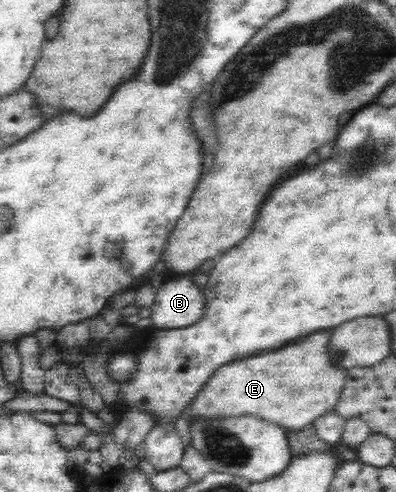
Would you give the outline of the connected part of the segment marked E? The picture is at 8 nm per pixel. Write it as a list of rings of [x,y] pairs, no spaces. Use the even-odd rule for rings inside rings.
[[[329,330],[315,332],[315,334],[299,338],[293,344],[287,344],[283,348],[257,353],[243,358],[243,360],[232,360],[226,365],[220,366],[208,378],[208,381],[191,402],[187,420],[191,422],[197,417],[199,419],[203,417],[205,420],[216,420],[216,418],[240,417],[243,414],[251,414],[251,416],[271,420],[271,422],[279,424],[281,428],[289,428],[289,430],[305,428],[316,418],[333,410],[345,384],[345,369],[337,368],[333,361],[329,362],[329,353],[325,354],[327,344],[329,344]]]

